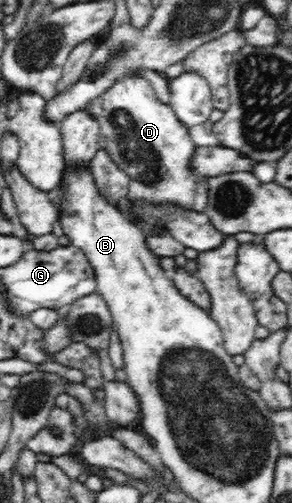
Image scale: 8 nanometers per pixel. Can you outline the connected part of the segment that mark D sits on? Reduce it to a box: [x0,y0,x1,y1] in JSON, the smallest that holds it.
[81,72,208,212]

